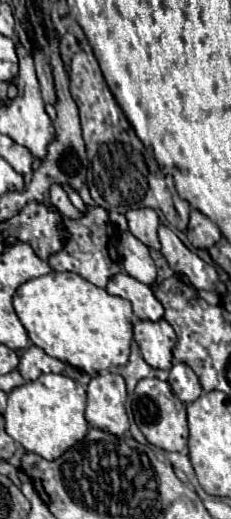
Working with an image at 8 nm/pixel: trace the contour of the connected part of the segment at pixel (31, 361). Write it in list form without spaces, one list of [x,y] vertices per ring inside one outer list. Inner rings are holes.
[[[30,345],[30,349],[24,349],[20,363],[18,363],[18,373],[28,379],[38,379],[42,373],[60,373],[64,369],[64,363],[46,355],[40,347]]]

